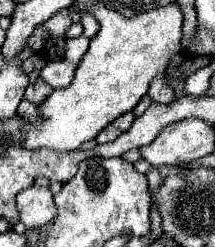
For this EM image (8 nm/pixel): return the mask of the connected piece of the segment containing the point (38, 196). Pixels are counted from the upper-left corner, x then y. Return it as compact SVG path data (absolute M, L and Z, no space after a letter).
M29 187L17 195L19 219L27 229L41 229L53 223L57 207L53 203L53 193L47 187Z

